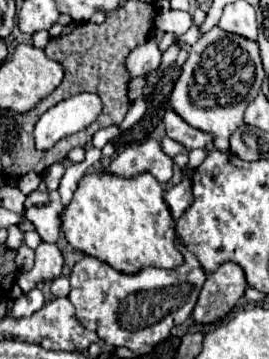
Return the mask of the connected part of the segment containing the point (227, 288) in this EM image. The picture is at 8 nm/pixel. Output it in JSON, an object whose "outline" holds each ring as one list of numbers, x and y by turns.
{"outline":[[223,263,215,273,207,275,199,301,193,309,193,321,201,325,219,323,231,313,247,289,245,273,237,263]]}

